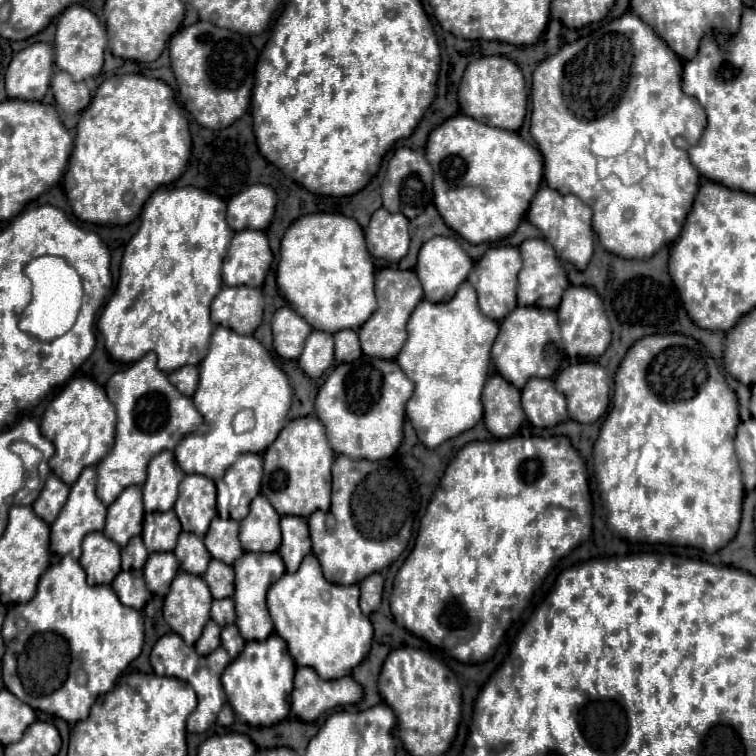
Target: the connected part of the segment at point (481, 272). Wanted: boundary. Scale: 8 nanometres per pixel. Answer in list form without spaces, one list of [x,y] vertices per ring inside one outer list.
[[[491,247],[473,269],[473,285],[477,289],[477,297],[481,293],[481,311],[495,321],[501,321],[507,313],[517,307],[517,275],[521,271],[521,255],[517,247]]]

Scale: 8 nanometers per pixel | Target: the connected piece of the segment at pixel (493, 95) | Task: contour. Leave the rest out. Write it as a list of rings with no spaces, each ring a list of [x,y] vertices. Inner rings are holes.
[[[501,55],[481,57],[469,63],[459,83],[459,105],[461,113],[467,117],[473,117],[491,127],[517,131],[523,125],[527,113],[527,89],[521,69],[511,59]]]

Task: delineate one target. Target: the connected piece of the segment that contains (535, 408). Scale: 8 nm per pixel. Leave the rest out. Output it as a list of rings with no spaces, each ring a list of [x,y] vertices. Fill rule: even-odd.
[[[531,379],[521,389],[521,407],[537,429],[555,427],[567,419],[565,395],[557,393],[553,379]]]

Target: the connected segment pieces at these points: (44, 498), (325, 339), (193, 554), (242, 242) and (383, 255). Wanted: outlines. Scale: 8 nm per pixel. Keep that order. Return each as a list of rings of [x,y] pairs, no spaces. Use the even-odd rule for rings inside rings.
[[[49,475],[43,491],[33,503],[33,511],[45,523],[53,523],[57,519],[57,513],[61,511],[61,505],[65,505],[67,497],[69,497],[69,485],[65,485],[59,477]]]
[[[313,331],[299,357],[301,369],[309,377],[321,377],[333,365],[333,335],[325,331]]]
[[[181,533],[179,543],[173,553],[175,553],[181,569],[187,573],[193,573],[193,575],[203,575],[211,561],[209,551],[203,545],[203,539],[193,533]]]
[[[239,231],[233,235],[223,265],[223,283],[261,287],[271,263],[273,253],[267,235],[263,231]]]
[[[377,209],[365,229],[367,249],[376,258],[399,261],[409,249],[409,220],[403,213]]]

